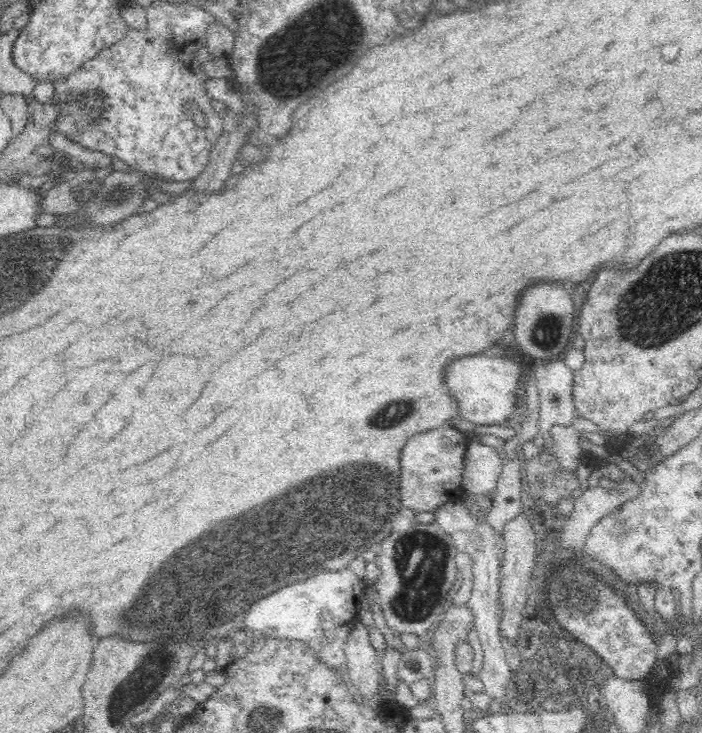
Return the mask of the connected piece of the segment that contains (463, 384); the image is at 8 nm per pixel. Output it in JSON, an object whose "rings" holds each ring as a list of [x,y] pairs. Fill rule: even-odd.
{"rings":[[[464,356],[454,360],[446,368],[448,392],[458,403],[458,415],[475,425],[503,425],[522,409],[521,399],[526,384],[526,368],[508,358],[488,358],[488,356]]]}

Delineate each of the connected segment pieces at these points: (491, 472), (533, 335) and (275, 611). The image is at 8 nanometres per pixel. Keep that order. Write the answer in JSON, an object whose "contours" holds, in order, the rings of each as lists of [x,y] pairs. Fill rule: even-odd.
{"contours":[[[[478,437],[469,441],[460,484],[465,495],[489,494],[494,491],[502,472],[504,457],[501,451],[483,444]]],[[[536,284],[522,292],[520,306],[516,310],[516,342],[524,354],[534,358],[534,362],[561,358],[570,342],[572,324],[574,304],[562,284]]],[[[349,566],[338,572],[320,572],[308,580],[280,588],[278,592],[256,602],[248,610],[243,628],[246,634],[253,636],[305,642],[324,664],[347,672],[348,659],[344,645],[356,624],[361,623],[358,606],[365,591],[366,585]]]]}

